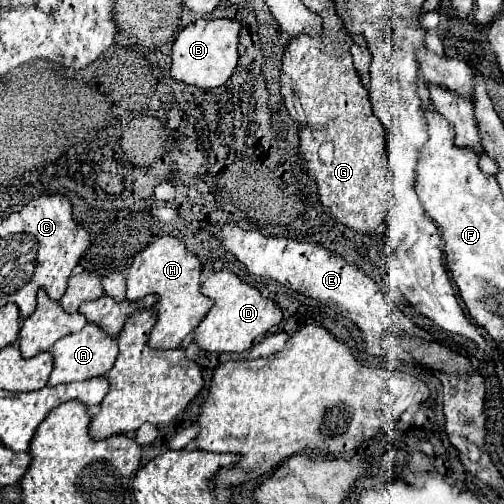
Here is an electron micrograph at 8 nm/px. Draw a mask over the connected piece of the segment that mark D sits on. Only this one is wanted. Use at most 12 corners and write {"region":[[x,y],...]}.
{"region":[[231,271],[201,289],[215,305],[195,329],[205,351],[243,353],[283,309]]}

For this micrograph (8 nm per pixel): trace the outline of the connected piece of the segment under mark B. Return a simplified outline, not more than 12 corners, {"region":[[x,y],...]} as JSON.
{"region":[[197,19],[173,43],[171,75],[223,85],[239,61],[237,19]]}

